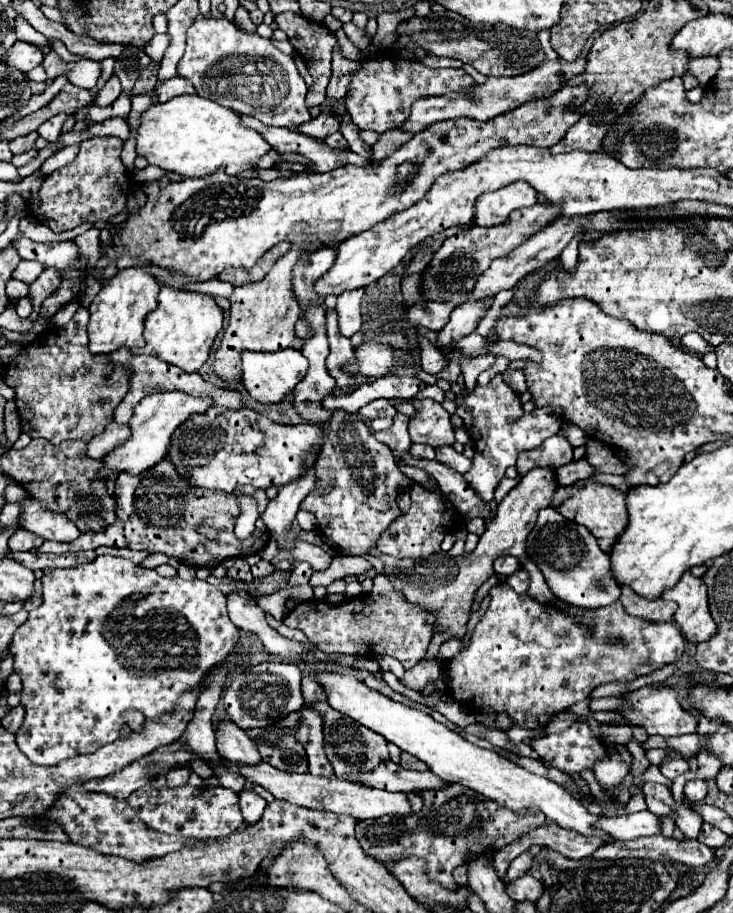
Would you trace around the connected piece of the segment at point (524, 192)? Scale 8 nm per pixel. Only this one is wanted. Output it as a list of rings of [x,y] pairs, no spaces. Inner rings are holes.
[[[520,181],[520,183],[510,183],[508,187],[490,191],[480,195],[476,201],[476,213],[474,213],[474,225],[500,225],[508,221],[508,215],[514,209],[522,207],[532,207],[538,203],[538,193],[532,185]]]

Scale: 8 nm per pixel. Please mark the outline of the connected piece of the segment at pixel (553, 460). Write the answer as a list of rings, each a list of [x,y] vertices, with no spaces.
[[[550,437],[548,441],[544,441],[540,447],[532,449],[532,451],[522,451],[518,455],[518,475],[526,475],[528,471],[532,471],[534,467],[560,467],[570,463],[572,457],[572,447],[566,439],[562,437]]]

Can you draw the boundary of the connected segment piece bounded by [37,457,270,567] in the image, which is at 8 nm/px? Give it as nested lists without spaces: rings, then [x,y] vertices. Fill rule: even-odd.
[[[166,457],[156,467],[142,471],[140,475],[120,473],[116,481],[116,511],[118,521],[108,527],[102,535],[80,535],[72,543],[45,541],[38,549],[38,553],[62,554],[68,551],[86,551],[96,549],[100,545],[108,547],[126,547],[136,551],[150,551],[150,553],[166,553],[168,557],[176,557],[178,561],[194,567],[214,567],[228,557],[244,557],[250,553],[262,551],[270,537],[262,521],[256,525],[256,531],[250,539],[240,541],[234,537],[232,529],[236,517],[240,515],[238,503],[232,503],[234,495],[214,489],[192,487],[188,477],[182,477],[174,463]],[[200,525],[212,527],[218,533],[218,539],[208,539],[198,529]]]

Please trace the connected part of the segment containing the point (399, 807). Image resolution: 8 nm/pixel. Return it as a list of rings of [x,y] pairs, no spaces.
[[[230,763],[230,767],[234,771],[238,771],[240,775],[244,775],[246,779],[254,781],[256,785],[268,789],[276,799],[284,799],[284,801],[290,801],[290,803],[296,803],[302,807],[310,807],[310,809],[346,813],[356,819],[372,819],[372,817],[380,817],[380,815],[408,815],[408,811],[412,811],[404,793],[372,789],[372,787],[356,785],[356,783],[350,783],[344,779],[336,779],[336,777],[314,777],[310,773],[304,773],[304,775],[286,773],[286,771],[278,771],[276,767],[272,767],[268,763],[260,763],[260,767],[234,767]]]

